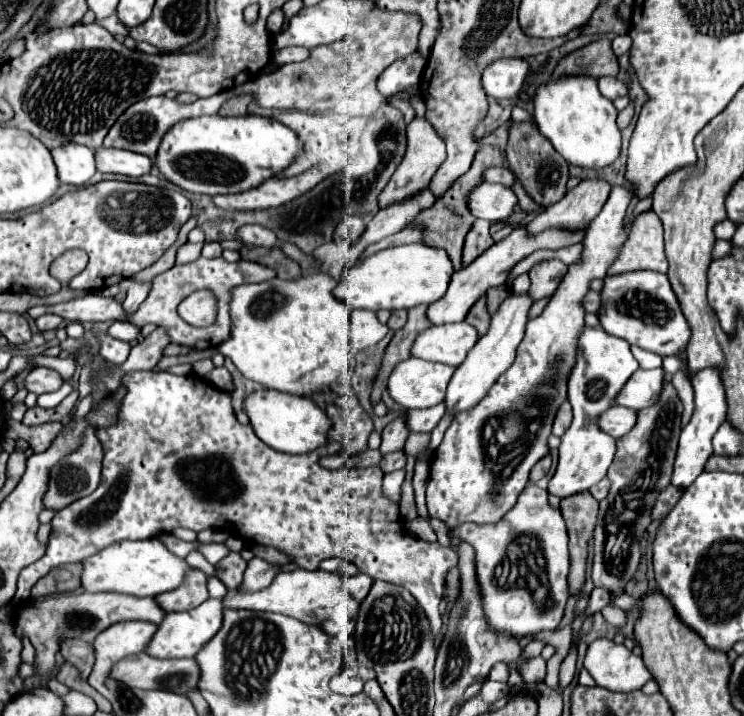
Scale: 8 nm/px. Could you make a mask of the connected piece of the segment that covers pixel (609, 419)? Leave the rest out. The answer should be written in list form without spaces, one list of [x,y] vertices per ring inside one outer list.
[[[613,405],[611,409],[607,409],[605,413],[599,415],[599,429],[615,439],[623,437],[625,433],[629,433],[629,429],[633,429],[637,421],[637,413],[633,409],[627,409],[627,407],[617,407]]]

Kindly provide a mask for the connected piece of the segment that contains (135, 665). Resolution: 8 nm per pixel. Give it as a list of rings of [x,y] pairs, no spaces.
[[[137,653],[117,661],[109,677],[127,687],[185,693],[197,687],[199,669],[195,659],[155,659],[147,653]]]

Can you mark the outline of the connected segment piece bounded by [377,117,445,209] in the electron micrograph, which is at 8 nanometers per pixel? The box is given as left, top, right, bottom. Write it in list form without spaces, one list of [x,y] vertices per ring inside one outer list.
[[[413,119],[407,125],[407,151],[405,157],[401,161],[401,165],[397,167],[397,171],[393,173],[393,177],[389,179],[387,187],[381,191],[377,203],[379,209],[385,209],[393,203],[401,203],[407,201],[411,197],[415,197],[417,193],[421,193],[423,189],[427,189],[431,177],[435,175],[435,171],[439,169],[439,165],[445,161],[445,145],[441,145],[441,139],[433,133],[433,127],[429,125],[427,119]]]

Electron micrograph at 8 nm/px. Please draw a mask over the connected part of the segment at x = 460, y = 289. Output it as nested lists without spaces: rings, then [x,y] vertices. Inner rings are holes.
[[[517,227],[513,229],[513,233],[509,237],[505,237],[503,241],[499,243],[493,243],[485,253],[481,253],[475,261],[471,261],[469,265],[465,265],[463,269],[455,271],[453,277],[451,277],[451,283],[449,283],[449,289],[445,293],[445,297],[441,297],[439,301],[435,301],[433,305],[429,305],[427,309],[427,315],[431,319],[433,325],[443,325],[443,323],[457,323],[457,321],[463,321],[465,315],[469,313],[469,309],[481,299],[487,295],[489,289],[493,287],[503,287],[507,283],[507,277],[511,273],[511,269],[523,261],[525,257],[529,257],[533,251],[539,251],[539,249],[551,249],[551,251],[557,251],[561,247],[569,247],[569,245],[575,245],[575,243],[581,243],[585,239],[585,229],[577,229],[577,231],[571,231],[571,229],[545,229],[541,233],[529,233],[525,227]]]

